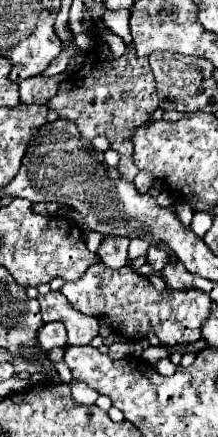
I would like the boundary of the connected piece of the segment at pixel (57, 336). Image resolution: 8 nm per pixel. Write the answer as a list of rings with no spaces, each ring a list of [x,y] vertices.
[[[54,321],[54,323],[46,323],[44,327],[40,327],[40,345],[42,345],[42,349],[66,347],[68,339],[66,339],[64,323]]]

